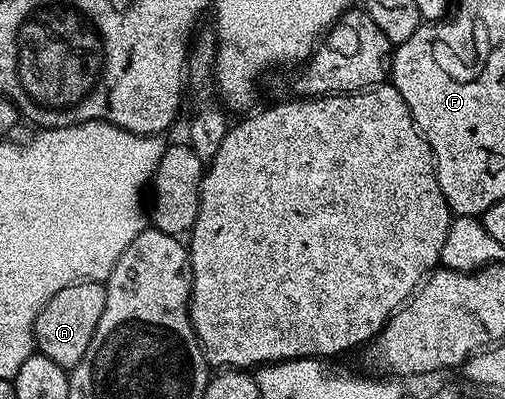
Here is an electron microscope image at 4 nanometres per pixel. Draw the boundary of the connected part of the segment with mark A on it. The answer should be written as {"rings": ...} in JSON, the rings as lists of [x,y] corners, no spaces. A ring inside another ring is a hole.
{"rings":[[[81,280],[78,284],[67,286],[43,306],[39,318],[35,318],[33,342],[36,351],[42,356],[51,358],[60,368],[72,370],[87,354],[87,346],[91,346],[91,334],[95,334],[95,326],[99,326],[99,318],[103,318],[105,305],[105,286],[99,280]]]}

